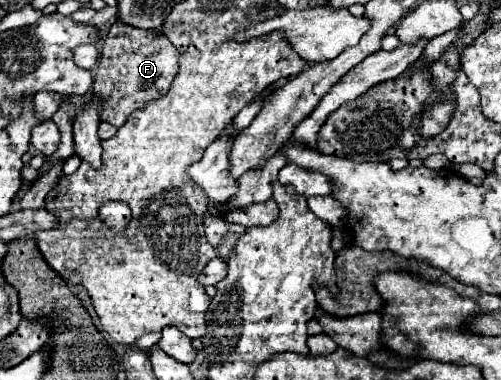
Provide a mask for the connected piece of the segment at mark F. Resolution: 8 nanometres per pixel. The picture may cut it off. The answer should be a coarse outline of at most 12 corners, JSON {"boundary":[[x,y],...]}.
{"boundary":[[115,22],[91,94],[123,126],[167,94],[179,52],[167,36]]}

